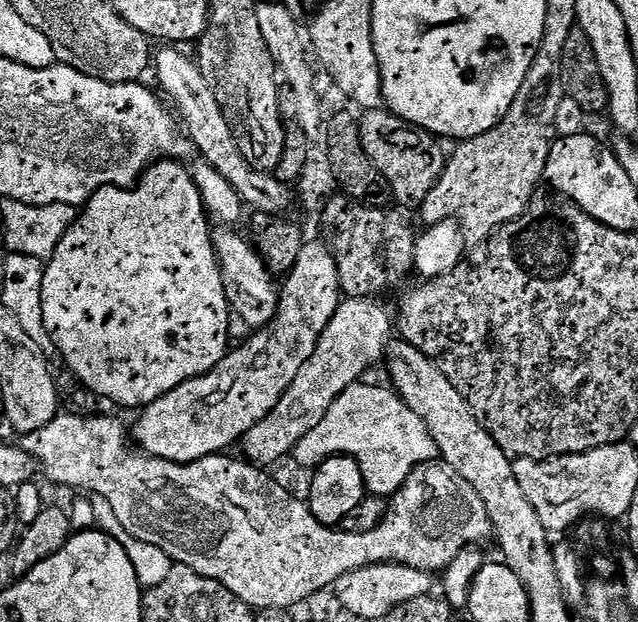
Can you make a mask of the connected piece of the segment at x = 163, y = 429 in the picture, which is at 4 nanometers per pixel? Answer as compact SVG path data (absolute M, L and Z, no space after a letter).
M306 242L299 252L299 257L292 261L292 267L294 267L294 269L291 270L290 277L286 280L286 285L281 285L280 295L278 297L278 312L270 324L257 329L252 335L254 337L252 337L251 340L244 341L235 352L233 352L233 350L227 351L225 355L223 355L222 361L210 369L210 371L204 372L200 376L193 376L192 379L184 381L183 384L176 386L168 394L156 398L156 402L145 405L145 407L141 409L140 415L142 415L142 417L139 418L138 425L135 426L134 432L132 428L132 436L136 444L136 439L138 439L137 447L145 452L147 456L159 456L161 460L176 462L177 464L191 464L192 462L203 460L209 456L225 453L227 450L230 450L233 444L237 445L239 441L241 441L248 429L252 426L256 426L256 422L260 422L273 410L276 406L276 402L284 395L290 383L296 378L296 374L300 374L300 366L304 366L304 362L308 362L308 358L312 358L312 354L316 350L316 342L322 337L322 331L328 326L328 322L334 317L338 310L338 305L341 304L344 299L342 280L338 277L338 275L340 275L340 269L337 264L337 258L335 258L331 252L329 243L322 242L322 244L312 244L312 242Z

